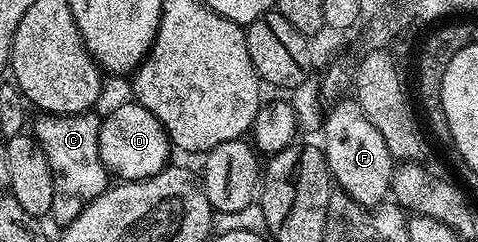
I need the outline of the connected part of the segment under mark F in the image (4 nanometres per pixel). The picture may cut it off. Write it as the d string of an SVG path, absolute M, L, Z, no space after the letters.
M353 97L335 103L326 112L321 128L322 147L332 180L340 190L353 197L363 207L379 206L390 194L395 160L377 127L365 117L365 109Z

